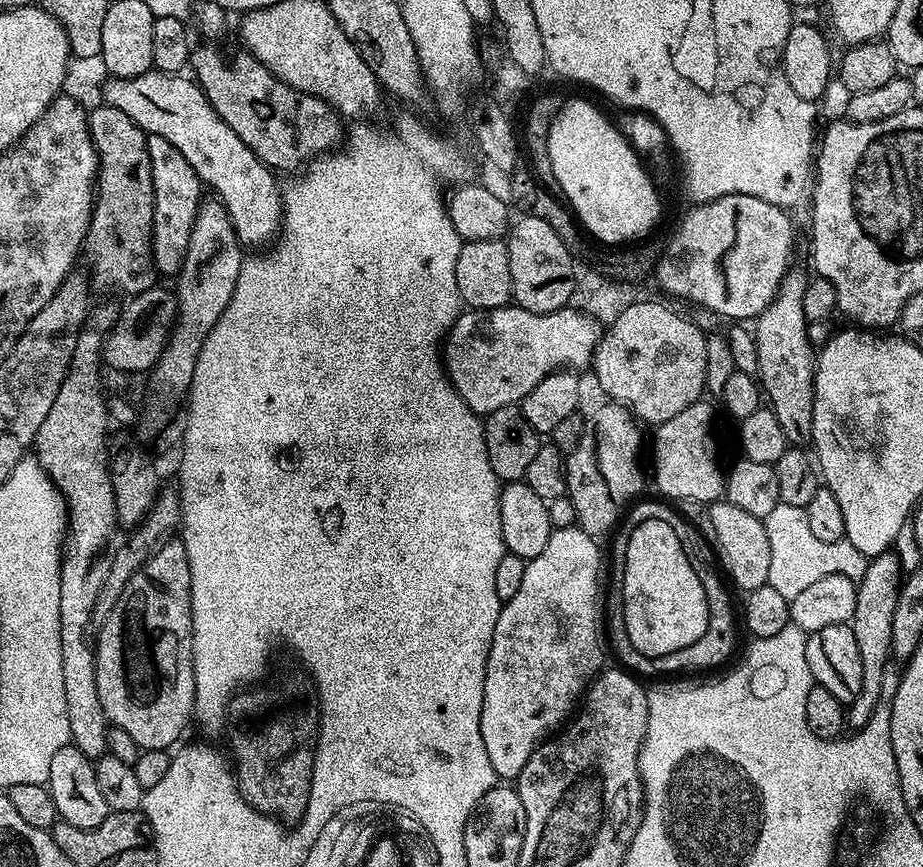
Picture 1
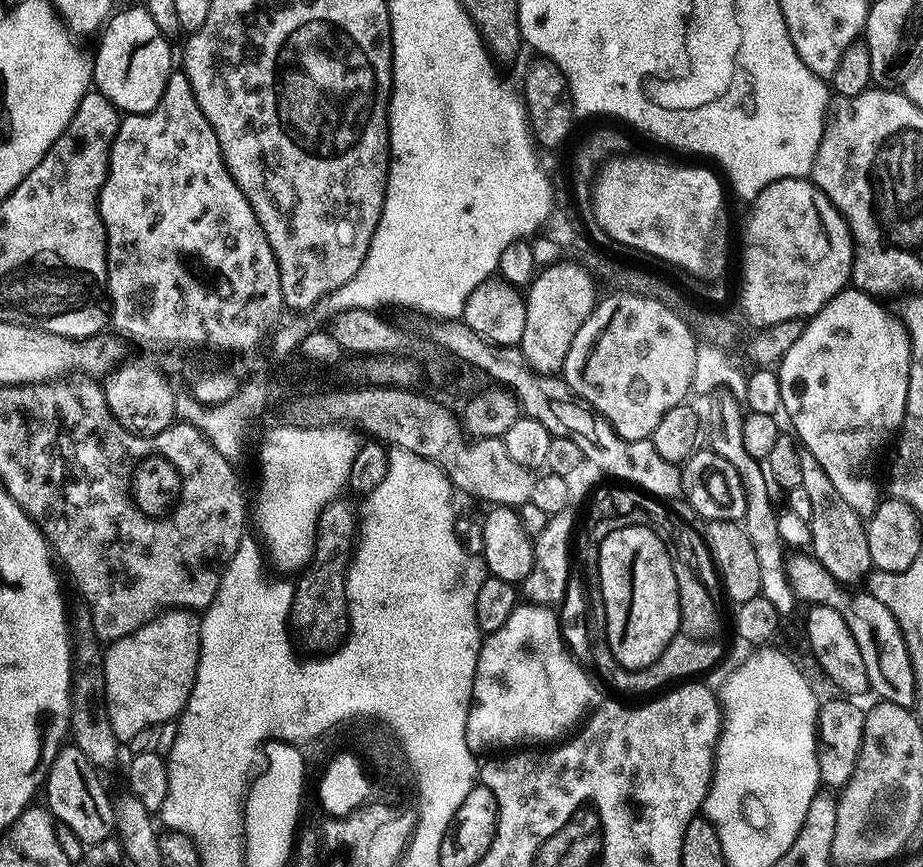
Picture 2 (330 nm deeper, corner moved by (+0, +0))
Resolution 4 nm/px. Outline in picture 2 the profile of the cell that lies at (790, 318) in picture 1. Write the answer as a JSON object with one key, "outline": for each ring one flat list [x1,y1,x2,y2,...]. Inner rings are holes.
{"outline":[[801,451,802,482,800,487,806,490,810,497,810,534,812,535,810,552,814,559,827,570,841,585,851,586,855,580,863,581,873,571,872,559,866,546,864,530,865,521,856,513,854,506,849,506,834,490,834,482,826,478,826,470,818,466,814,454]]}

